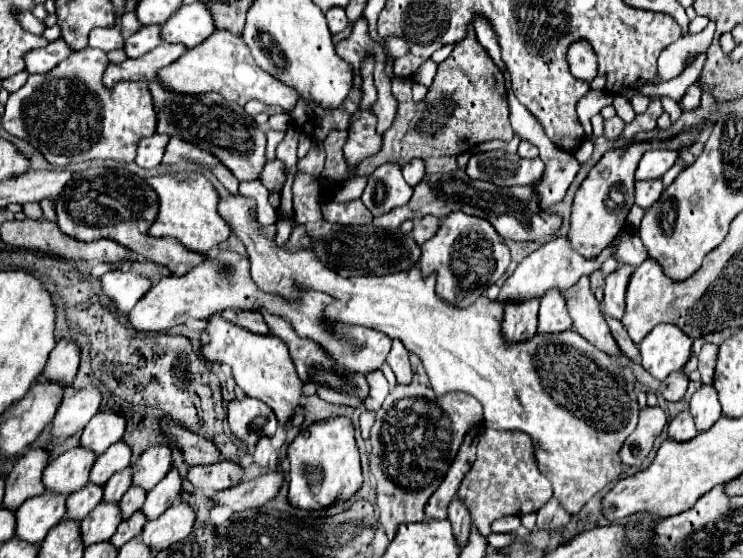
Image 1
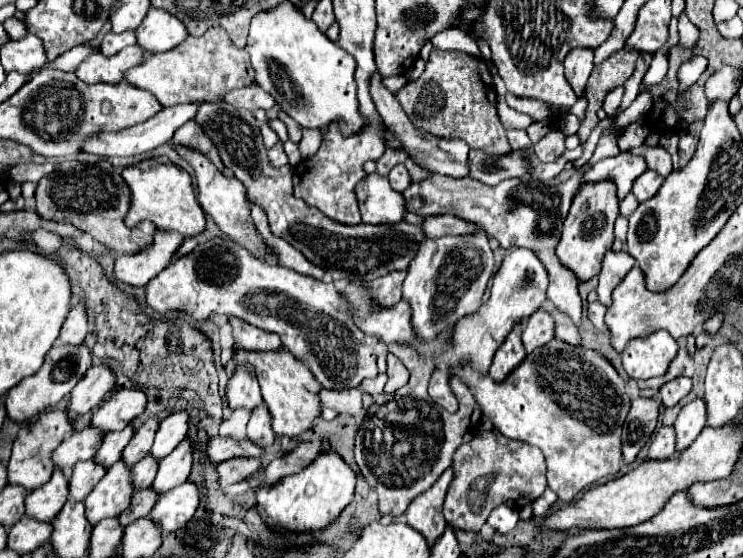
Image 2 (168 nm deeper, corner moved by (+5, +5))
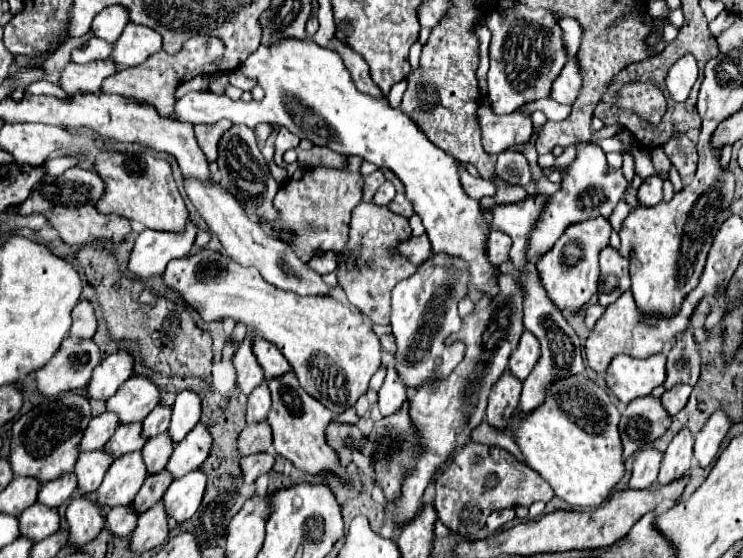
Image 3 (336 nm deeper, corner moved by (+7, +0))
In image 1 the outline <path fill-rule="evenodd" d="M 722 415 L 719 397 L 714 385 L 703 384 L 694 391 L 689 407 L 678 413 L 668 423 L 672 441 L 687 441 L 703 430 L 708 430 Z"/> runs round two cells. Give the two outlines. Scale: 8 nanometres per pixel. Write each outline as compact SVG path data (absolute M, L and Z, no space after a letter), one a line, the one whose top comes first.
M703 384L694 391L689 400L689 410L693 421L696 421L696 429L699 432L708 430L722 415L719 397L717 397L714 385Z
M689 408L682 410L667 425L669 438L672 441L687 441L698 435L696 421L693 421Z

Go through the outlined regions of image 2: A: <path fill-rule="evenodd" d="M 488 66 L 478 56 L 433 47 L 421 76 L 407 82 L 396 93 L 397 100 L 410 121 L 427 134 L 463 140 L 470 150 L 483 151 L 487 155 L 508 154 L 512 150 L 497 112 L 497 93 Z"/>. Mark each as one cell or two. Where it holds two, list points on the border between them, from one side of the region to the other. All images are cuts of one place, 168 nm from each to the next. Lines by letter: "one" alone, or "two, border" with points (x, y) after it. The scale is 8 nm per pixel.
A: one

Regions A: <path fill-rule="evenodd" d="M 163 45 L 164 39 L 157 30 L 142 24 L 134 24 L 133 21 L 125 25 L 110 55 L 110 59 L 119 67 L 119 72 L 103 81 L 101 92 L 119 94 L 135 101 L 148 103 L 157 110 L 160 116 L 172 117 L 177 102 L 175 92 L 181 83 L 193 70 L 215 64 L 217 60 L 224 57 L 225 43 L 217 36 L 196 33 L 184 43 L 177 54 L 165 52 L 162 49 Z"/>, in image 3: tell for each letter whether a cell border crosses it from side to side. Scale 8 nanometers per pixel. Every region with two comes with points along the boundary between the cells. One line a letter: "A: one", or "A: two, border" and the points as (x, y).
A: two, border (161, 49), (141, 63), (119, 68)

